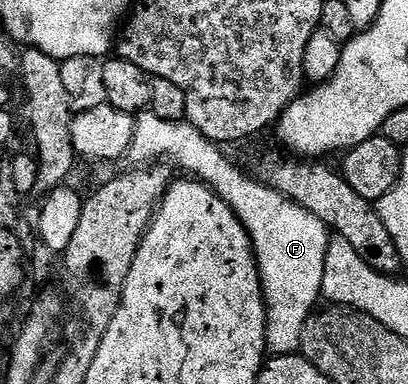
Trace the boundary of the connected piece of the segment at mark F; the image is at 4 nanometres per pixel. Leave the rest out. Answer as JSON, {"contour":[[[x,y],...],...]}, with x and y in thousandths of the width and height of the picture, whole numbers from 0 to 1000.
{"contour":[[[348,292],[331,305],[331,349],[311,411],[326,427],[412,417],[436,445],[453,443],[444,448],[520,490],[581,555],[630,669],[650,773],[650,898],[672,924],[730,919],[748,836],[770,815],[787,766],[792,591],[760,547],[647,484],[627,461],[610,456],[608,464],[542,391],[549,388],[507,365],[461,313],[390,313],[390,302],[370,292]]]}

